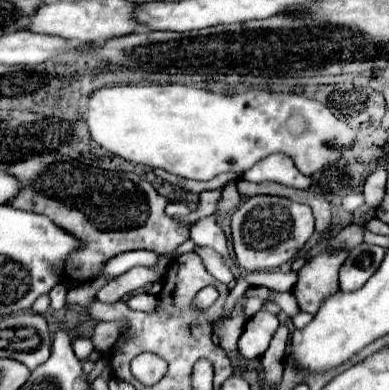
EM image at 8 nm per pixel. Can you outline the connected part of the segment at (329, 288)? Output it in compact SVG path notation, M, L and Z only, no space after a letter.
M345 252L319 254L299 270L299 278L297 284L293 286L293 294L303 312L315 314L321 300L339 290L337 272L345 262L345 258L347 258Z

